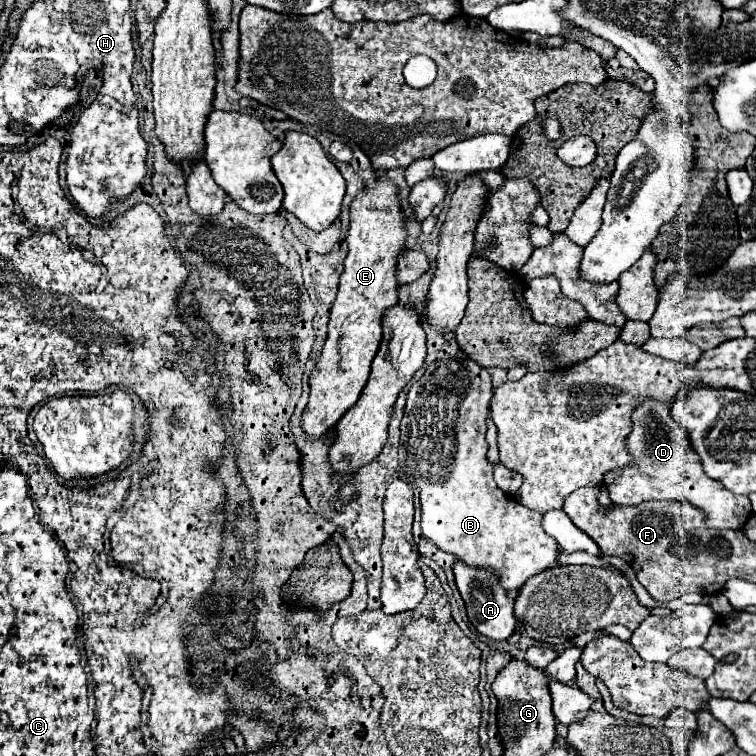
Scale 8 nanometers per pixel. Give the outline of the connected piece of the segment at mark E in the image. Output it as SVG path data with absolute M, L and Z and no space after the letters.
M379 177L375 179L373 187L359 191L351 203L351 227L347 231L349 253L345 259L345 271L341 273L339 293L331 307L329 335L323 345L323 353L309 377L309 403L301 415L303 431L309 437L329 433L343 413L355 405L369 379L369 367L383 337L383 315L387 309L399 303L399 283L395 271L397 259L405 251L405 241L407 229L399 203L399 189L391 179Z

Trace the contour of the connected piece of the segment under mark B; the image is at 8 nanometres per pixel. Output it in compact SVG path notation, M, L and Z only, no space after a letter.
M449 357L433 361L421 379L417 379L405 403L405 415L401 419L401 445L399 467L421 491L421 529L439 549L463 559L471 565L485 565L499 573L499 579L507 591L519 589L529 577L557 565L557 543L541 527L541 513L531 511L511 495L503 493L493 481L493 465L487 461L487 413L493 397L489 369L463 357Z

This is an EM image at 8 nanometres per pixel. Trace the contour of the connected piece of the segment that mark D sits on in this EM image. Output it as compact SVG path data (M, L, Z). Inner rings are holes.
M643 403L635 411L633 431L627 437L627 449L635 455L635 467L623 467L623 471L611 471L605 485L615 505L639 505L651 499L685 499L695 507L707 511L707 525L717 529L741 529L751 515L751 503L747 495L735 495L727 491L719 481L705 475L699 457L687 449L687 435L671 419L669 407L661 403Z

